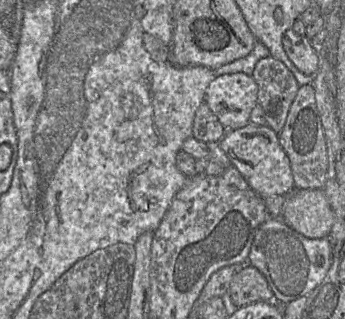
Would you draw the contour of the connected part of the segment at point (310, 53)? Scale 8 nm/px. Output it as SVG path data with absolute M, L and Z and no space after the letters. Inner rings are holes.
M288 29L283 35L282 45L299 71L305 75L315 75L321 63L321 56L312 47L310 39Z

